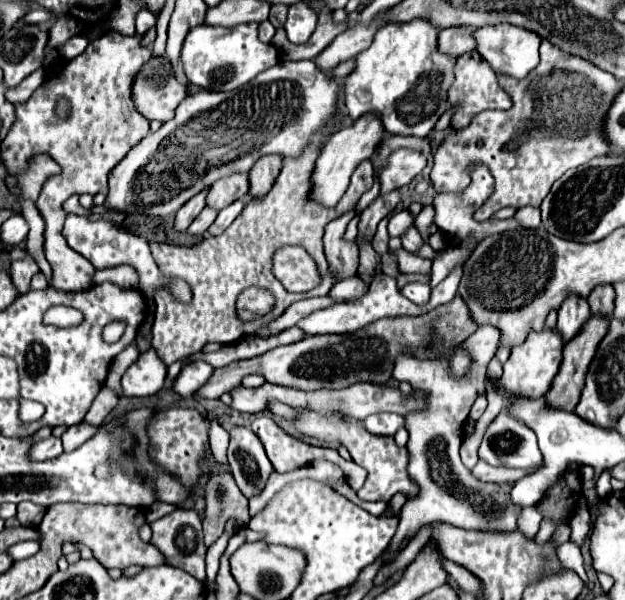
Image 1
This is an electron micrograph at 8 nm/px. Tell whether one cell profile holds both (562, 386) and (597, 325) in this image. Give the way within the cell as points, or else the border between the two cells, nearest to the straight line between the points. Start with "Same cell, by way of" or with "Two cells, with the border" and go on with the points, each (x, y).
Same cell, by way of (569, 357)

